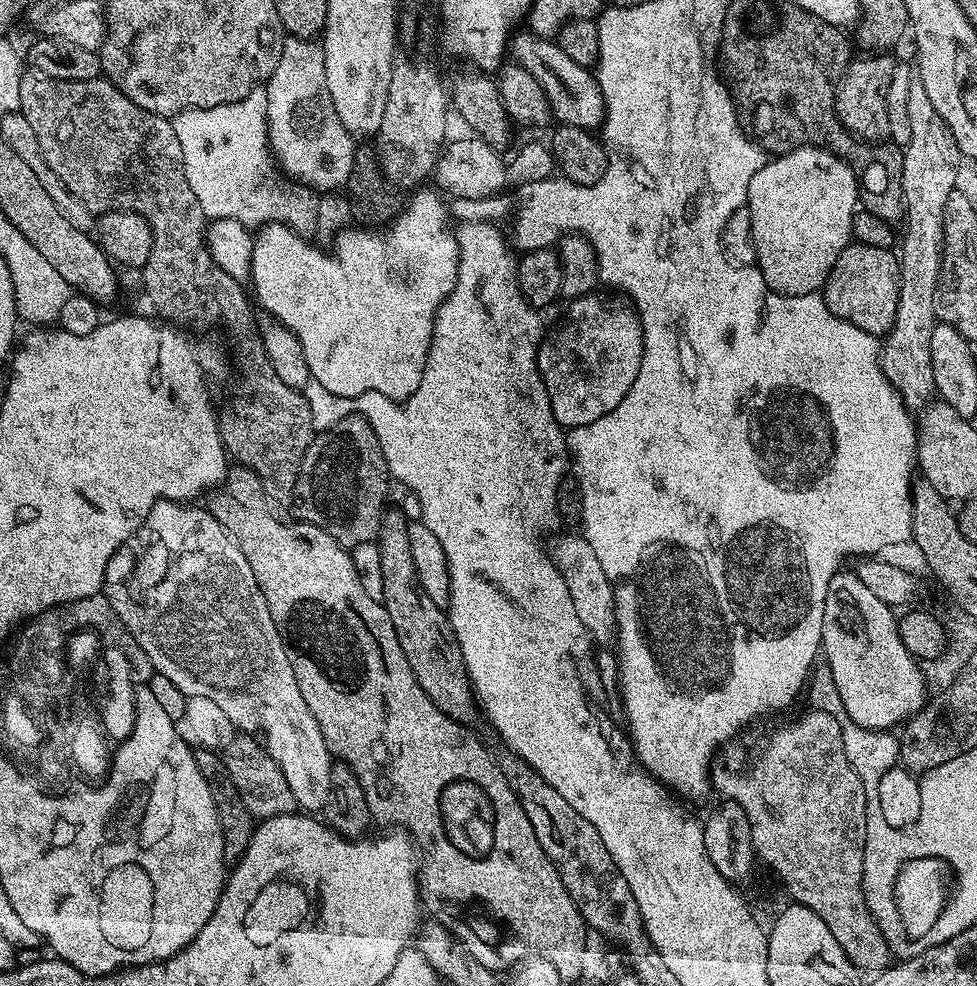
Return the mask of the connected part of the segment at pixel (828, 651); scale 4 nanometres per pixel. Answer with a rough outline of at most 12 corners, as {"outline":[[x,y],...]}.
{"outline":[[855,571],[820,639],[844,716],[892,730],[925,705],[897,613]]}

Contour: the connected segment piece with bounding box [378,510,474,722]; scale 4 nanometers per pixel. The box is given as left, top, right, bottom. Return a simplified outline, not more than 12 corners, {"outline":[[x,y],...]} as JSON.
{"outline":[[409,517],[380,520],[382,603],[422,690],[464,722],[472,684],[445,609],[425,596]]}

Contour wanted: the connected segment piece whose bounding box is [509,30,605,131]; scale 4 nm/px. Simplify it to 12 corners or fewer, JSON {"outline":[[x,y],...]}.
{"outline":[[530,30],[511,57],[539,82],[560,123],[596,130],[604,95],[595,75]]}

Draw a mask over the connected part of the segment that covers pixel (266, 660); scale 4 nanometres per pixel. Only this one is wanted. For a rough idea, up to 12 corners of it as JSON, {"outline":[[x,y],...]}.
{"outline":[[159,500],[102,594],[319,813],[334,757],[246,554]]}

